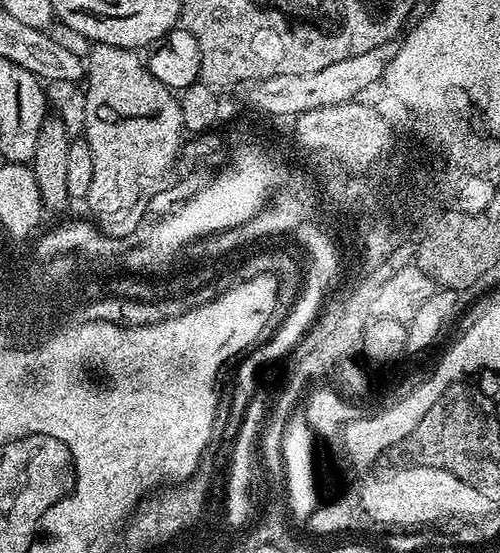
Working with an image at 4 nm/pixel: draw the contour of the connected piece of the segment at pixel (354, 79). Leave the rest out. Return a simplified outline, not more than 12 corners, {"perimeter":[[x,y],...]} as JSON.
{"perimeter":[[387,41],[365,55],[277,75],[246,90],[259,115],[299,117],[345,105],[382,82],[398,51]]}

